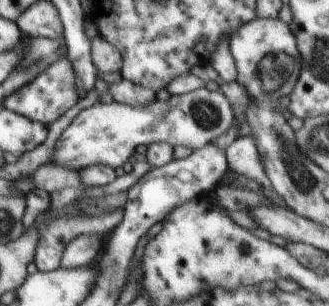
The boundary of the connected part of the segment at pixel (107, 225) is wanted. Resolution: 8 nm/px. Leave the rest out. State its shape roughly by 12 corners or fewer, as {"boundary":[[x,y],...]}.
{"boundary":[[115,209],[102,216],[49,218],[40,214],[39,271],[60,267],[78,235],[105,234],[124,218]]}

